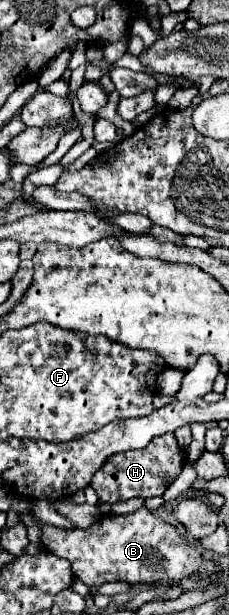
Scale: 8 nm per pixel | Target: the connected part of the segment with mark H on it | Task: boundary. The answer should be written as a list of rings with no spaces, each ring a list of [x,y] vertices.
[[[165,433],[151,439],[151,443],[139,451],[125,451],[111,455],[111,459],[107,459],[107,463],[103,463],[103,467],[93,475],[91,487],[97,491],[101,503],[115,503],[129,497],[149,499],[155,495],[163,495],[165,491],[163,477],[167,475],[175,479],[181,473],[183,463],[185,463],[185,451],[177,445],[173,433]]]

